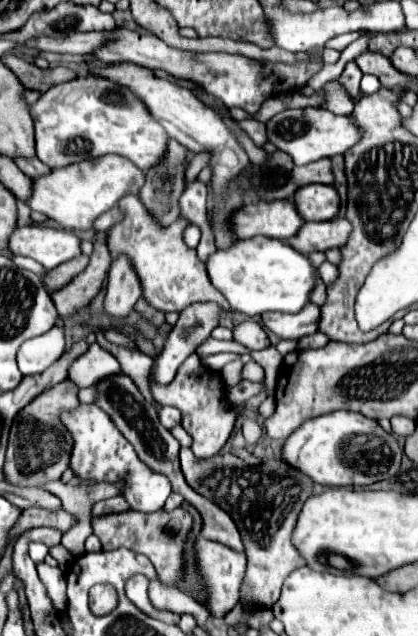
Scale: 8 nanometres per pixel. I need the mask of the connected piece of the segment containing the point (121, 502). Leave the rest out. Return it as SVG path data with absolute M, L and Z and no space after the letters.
M116 496L116 498L110 498L110 500L104 500L104 502L96 502L94 508L92 508L92 516L102 516L102 514L110 514L110 512L122 512L122 510L128 510L130 504L126 502L124 496Z

